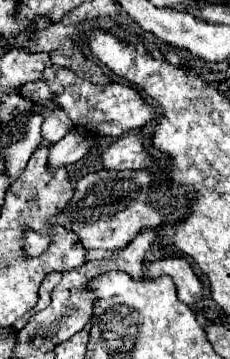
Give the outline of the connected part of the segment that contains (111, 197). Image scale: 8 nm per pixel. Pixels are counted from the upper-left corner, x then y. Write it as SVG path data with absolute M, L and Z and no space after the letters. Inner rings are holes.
M99 170L83 176L75 184L71 204L55 218L55 224L75 232L81 244L103 250L123 250L141 230L157 228L165 210L153 206L149 198L149 172L147 170Z

